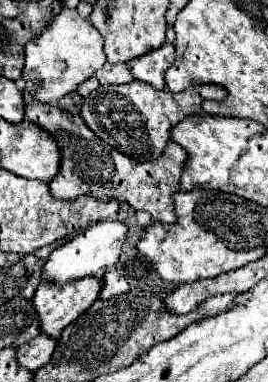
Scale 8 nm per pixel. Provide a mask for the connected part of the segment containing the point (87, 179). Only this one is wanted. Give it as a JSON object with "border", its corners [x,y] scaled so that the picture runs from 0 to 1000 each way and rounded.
{"border":[[[101,262],[93,309],[123,325],[146,325],[175,346],[198,351],[198,361],[220,372],[235,419],[220,440],[220,461],[183,476],[190,508],[228,524],[280,524],[295,513],[340,513],[354,524],[466,524],[504,550],[549,550],[578,581],[608,586],[653,586],[653,534],[646,508],[675,497],[668,466],[683,450],[683,435],[698,424],[698,398],[653,372],[631,372],[631,387],[616,387],[616,408],[586,424],[504,424],[481,408],[437,398],[429,387],[407,387],[384,366],[362,366],[332,335],[317,335],[317,319],[302,304],[257,298],[228,288],[220,277],[190,272],[138,272],[138,262]]]}

